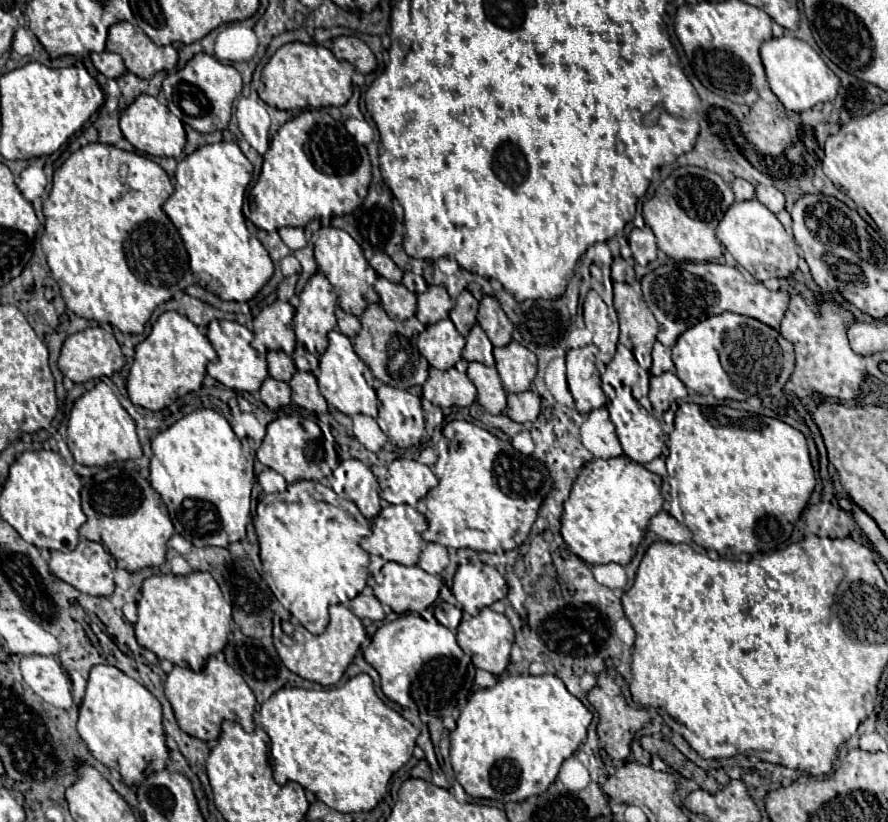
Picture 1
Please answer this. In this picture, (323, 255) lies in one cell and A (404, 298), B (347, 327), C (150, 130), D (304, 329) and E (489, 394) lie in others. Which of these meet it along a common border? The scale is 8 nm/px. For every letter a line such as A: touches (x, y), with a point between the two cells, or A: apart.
A: touches (375, 290)
B: touches (348, 312)
C: apart
D: touches (331, 285)
E: apart

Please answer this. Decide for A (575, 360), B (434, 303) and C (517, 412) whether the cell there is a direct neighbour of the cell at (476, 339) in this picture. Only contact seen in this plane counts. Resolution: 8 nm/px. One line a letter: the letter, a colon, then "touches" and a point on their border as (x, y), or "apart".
A: apart
B: apart
C: apart

